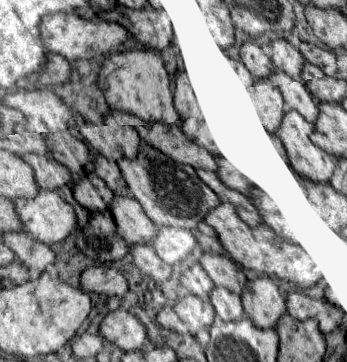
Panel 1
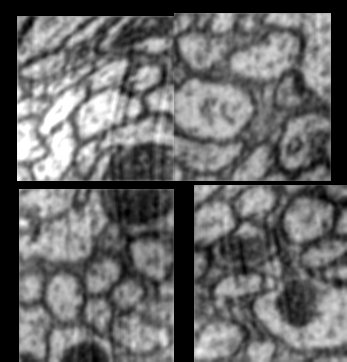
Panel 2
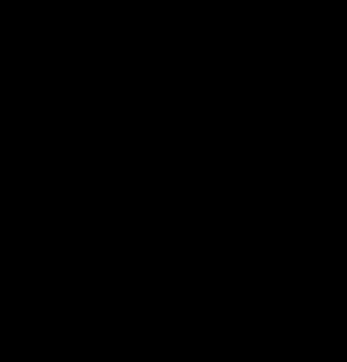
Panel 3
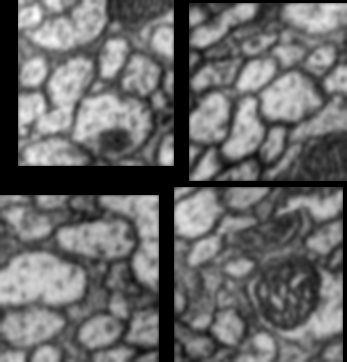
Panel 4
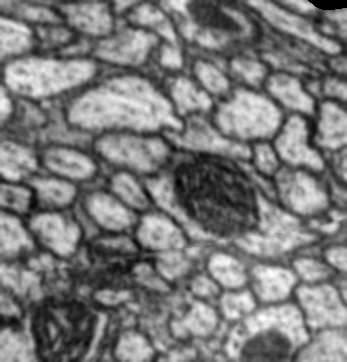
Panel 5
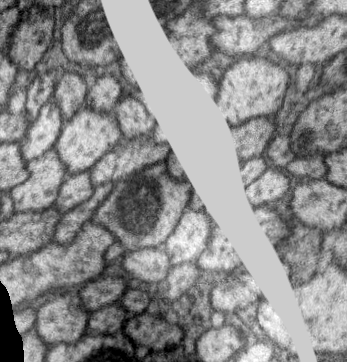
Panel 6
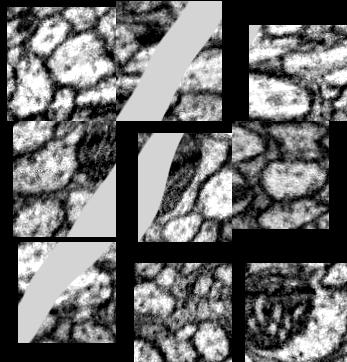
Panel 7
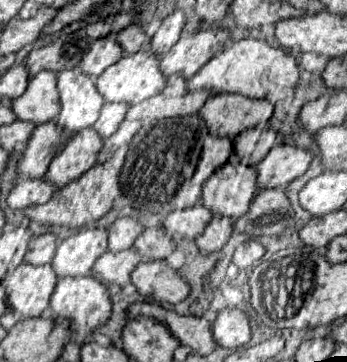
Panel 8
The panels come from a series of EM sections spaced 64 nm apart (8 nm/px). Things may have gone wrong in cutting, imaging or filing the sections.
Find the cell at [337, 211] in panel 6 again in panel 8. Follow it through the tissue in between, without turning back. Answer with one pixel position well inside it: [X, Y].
[326, 194]

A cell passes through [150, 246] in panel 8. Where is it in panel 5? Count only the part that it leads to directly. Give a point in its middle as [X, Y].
[200, 283]

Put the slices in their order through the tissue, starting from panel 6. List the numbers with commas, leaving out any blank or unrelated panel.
6, 1, 2, 5, 4, 7, 8

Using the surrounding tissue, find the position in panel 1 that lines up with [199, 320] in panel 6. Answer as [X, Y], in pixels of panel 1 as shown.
[145, 308]

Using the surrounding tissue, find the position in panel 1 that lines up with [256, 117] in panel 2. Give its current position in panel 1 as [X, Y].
[86, 84]

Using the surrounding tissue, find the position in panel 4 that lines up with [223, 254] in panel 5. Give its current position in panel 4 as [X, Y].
[109, 44]

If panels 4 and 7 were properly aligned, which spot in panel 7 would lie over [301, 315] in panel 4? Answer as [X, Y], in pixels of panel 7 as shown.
[282, 337]

